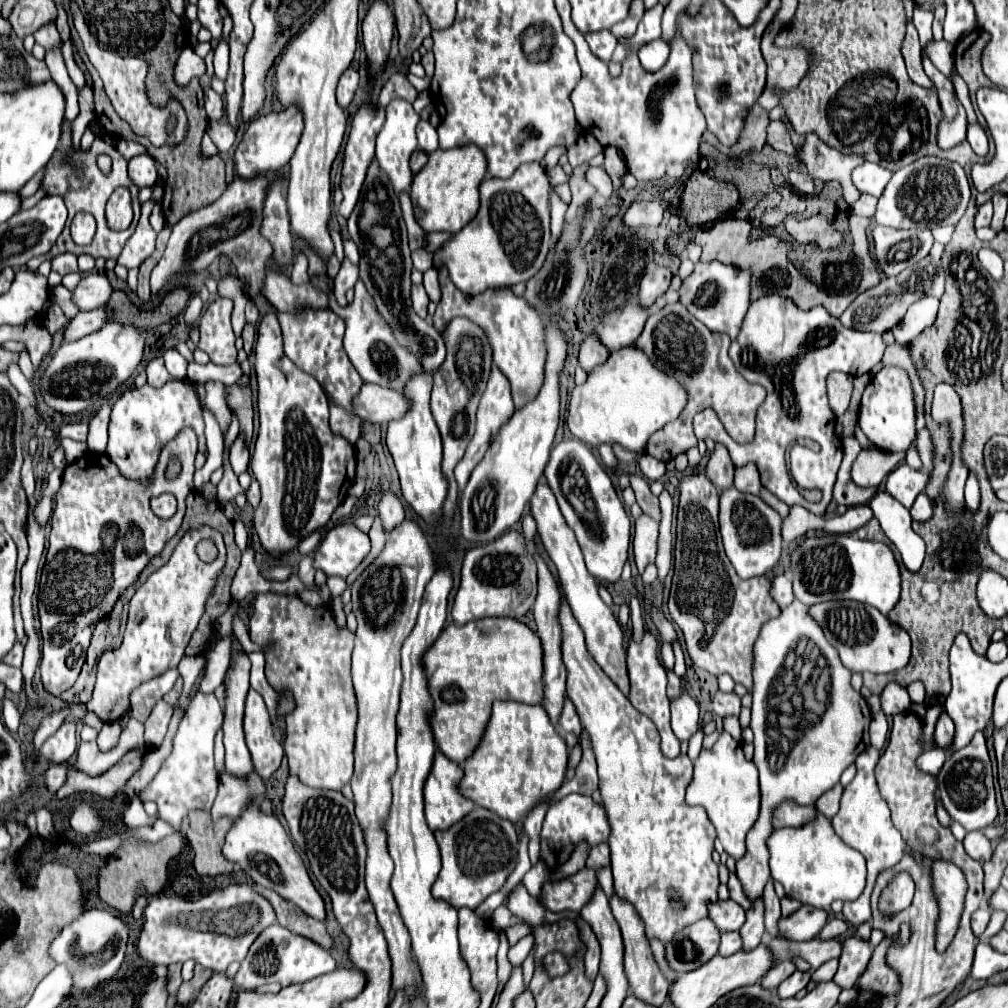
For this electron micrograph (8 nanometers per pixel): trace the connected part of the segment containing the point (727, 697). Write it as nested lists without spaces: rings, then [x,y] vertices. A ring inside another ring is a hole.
[[[719,690],[719,692],[713,696],[713,712],[715,712],[717,716],[721,716],[721,718],[725,718],[725,716],[729,716],[729,714],[739,716],[739,710],[741,710],[741,698],[739,698],[735,692],[725,694],[725,692]]]

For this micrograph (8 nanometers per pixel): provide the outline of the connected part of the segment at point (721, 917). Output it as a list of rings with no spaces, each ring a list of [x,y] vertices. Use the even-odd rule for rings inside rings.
[[[725,900],[725,902],[715,902],[709,906],[709,918],[717,924],[717,928],[721,932],[731,932],[731,930],[739,930],[745,922],[745,910],[733,902],[733,900]]]

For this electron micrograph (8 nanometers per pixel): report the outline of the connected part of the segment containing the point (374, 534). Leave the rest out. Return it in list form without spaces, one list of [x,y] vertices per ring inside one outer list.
[[[375,516],[375,522],[373,522],[371,530],[369,530],[369,538],[371,538],[371,552],[369,552],[369,556],[363,560],[365,564],[371,564],[371,562],[381,554],[381,550],[383,550],[383,546],[385,546],[385,540],[387,540],[387,534],[385,534],[385,530],[383,530],[383,526],[381,526],[379,516]]]

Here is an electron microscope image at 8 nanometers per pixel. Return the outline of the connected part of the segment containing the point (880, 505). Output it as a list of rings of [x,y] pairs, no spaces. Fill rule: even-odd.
[[[879,490],[869,502],[875,518],[879,520],[885,536],[901,552],[901,560],[907,570],[915,572],[921,568],[925,558],[925,542],[911,528],[911,514],[901,502],[891,498],[887,490]]]

